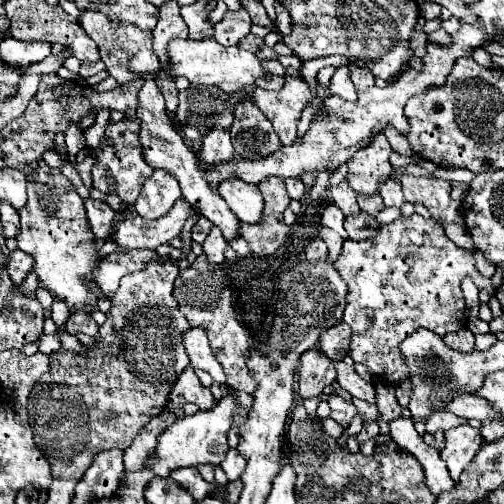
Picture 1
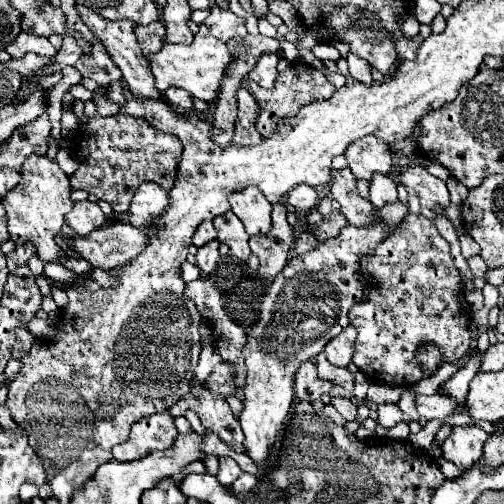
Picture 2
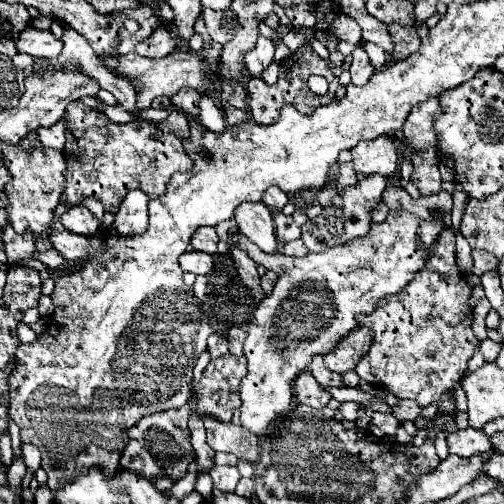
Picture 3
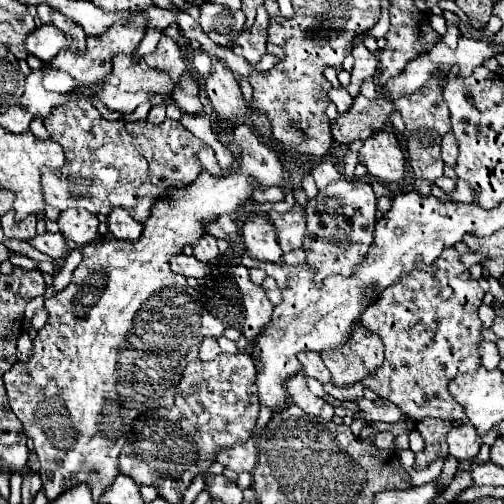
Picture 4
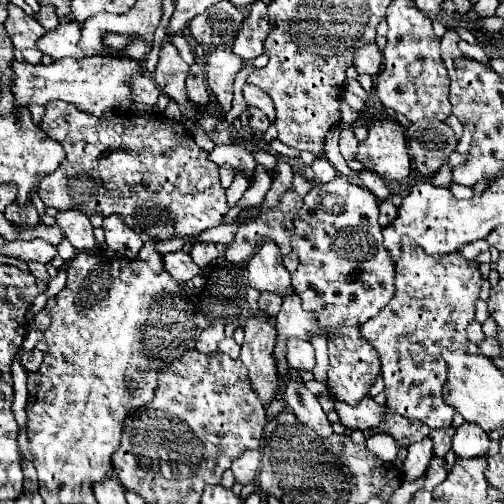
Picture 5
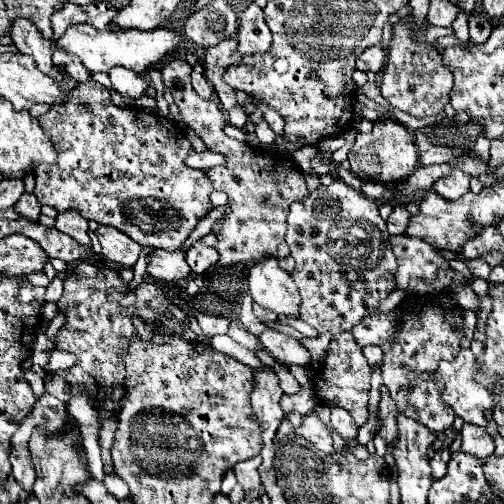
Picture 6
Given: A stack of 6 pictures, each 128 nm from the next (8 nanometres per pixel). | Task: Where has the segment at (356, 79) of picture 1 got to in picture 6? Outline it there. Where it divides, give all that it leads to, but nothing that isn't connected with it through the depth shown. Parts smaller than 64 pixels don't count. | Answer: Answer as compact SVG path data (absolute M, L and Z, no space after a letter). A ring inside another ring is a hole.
M376 44L360 54L360 58L356 60L356 68L362 72L380 72L384 60L386 60L386 50L380 44Z

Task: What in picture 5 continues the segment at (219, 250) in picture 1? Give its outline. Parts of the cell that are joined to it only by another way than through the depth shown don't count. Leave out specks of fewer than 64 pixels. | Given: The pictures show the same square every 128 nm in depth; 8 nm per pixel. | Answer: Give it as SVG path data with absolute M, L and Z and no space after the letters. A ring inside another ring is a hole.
M176 250L176 252L168 252L168 254L162 254L162 260L164 260L164 270L178 282L188 282L192 280L194 276L200 274L200 268L192 262L192 258L182 252L182 250Z

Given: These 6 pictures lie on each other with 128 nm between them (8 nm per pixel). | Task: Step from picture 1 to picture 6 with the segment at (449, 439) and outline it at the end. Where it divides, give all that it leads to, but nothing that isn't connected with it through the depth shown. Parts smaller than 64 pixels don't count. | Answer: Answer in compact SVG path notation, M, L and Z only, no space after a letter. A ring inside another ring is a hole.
M464 424L462 426L462 452L472 454L476 458L486 458L494 452L494 440L486 432L486 428Z

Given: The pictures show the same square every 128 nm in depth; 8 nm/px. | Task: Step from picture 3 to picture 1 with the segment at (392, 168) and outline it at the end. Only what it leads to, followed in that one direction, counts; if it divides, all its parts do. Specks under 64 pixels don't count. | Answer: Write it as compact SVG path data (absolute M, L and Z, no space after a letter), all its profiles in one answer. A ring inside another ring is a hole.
M378 134L366 148L358 150L348 164L348 182L358 194L376 194L378 184L388 180L392 174L390 166L390 144L384 134Z

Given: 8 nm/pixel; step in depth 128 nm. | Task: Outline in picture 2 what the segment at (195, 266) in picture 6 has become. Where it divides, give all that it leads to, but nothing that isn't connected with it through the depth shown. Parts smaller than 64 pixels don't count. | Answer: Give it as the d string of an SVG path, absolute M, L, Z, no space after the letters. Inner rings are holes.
M204 222L204 224L200 224L198 230L194 232L194 236L192 236L192 244L194 244L196 248L200 248L200 246L204 246L206 242L216 240L216 238L218 238L218 236L216 236L216 230L214 230L212 222Z

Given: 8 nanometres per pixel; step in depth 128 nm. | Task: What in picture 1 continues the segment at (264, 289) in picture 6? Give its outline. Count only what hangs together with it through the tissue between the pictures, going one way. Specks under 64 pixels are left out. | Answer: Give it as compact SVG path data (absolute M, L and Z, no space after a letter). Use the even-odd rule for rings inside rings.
M228 180L218 186L220 196L226 200L230 210L248 224L258 224L264 212L264 200L254 184L246 184L242 180Z

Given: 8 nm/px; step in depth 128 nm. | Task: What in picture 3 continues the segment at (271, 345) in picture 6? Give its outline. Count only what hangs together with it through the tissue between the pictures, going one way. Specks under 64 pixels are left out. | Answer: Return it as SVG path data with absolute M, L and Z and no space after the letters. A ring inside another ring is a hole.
M314 356L314 358L312 358L310 372L312 372L312 376L316 378L316 382L322 384L324 388L330 388L330 386L342 388L342 386L344 386L344 384L342 384L342 376L338 376L336 372L330 372L330 370L324 366L324 362L322 362L320 356Z

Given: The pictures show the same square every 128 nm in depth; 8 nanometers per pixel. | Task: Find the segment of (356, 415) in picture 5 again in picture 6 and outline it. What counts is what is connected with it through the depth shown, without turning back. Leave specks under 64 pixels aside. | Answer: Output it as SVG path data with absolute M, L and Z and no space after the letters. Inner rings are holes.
M334 408L334 410L332 410L330 426L332 426L346 442L352 440L352 438L356 438L356 434L358 434L358 428L356 428L352 416L350 416L346 410L342 410L342 408Z

